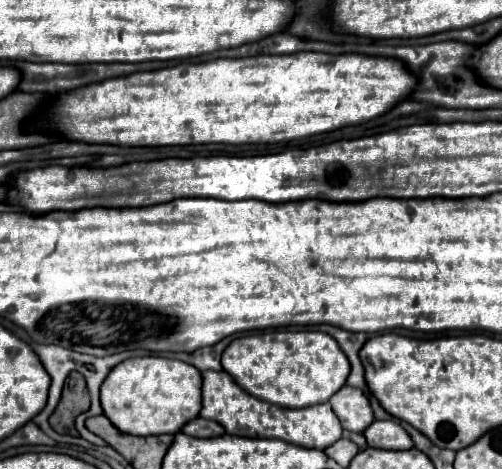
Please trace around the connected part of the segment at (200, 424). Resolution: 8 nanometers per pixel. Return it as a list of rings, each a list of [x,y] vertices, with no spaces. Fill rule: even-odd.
[[[196,417],[184,427],[184,433],[192,437],[218,437],[224,433],[224,427],[218,425],[216,421],[206,421],[202,417]]]

